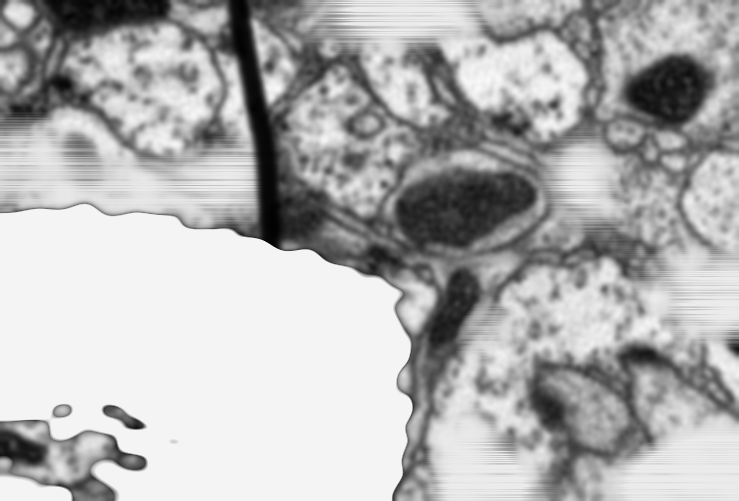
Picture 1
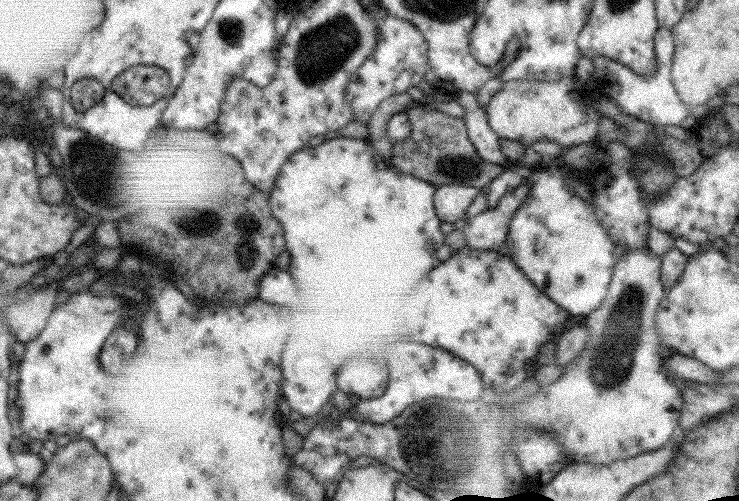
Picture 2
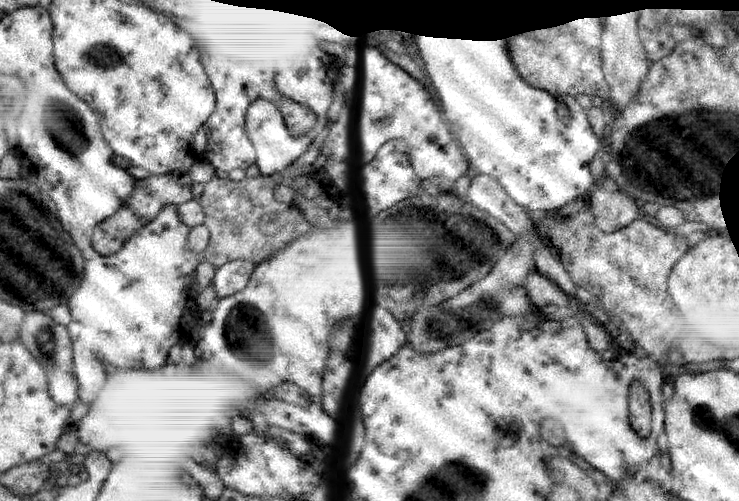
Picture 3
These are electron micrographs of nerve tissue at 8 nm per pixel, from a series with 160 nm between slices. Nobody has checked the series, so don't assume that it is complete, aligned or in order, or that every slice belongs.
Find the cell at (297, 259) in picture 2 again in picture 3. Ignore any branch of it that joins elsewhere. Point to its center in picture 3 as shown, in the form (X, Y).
(274, 331)

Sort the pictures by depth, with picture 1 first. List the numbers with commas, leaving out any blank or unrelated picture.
1, 3, 2

